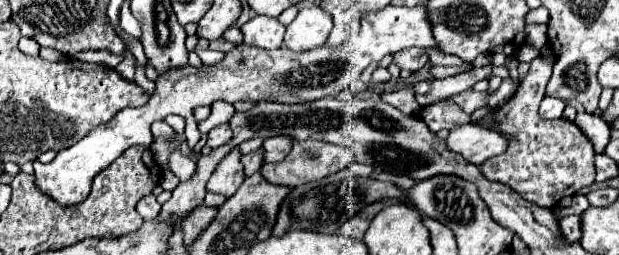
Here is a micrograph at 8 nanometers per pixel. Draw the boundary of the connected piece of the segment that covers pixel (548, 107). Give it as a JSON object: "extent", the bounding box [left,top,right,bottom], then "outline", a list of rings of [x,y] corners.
{"extent":[539,97,565,119],"outline":[[[545,97],[541,101],[541,107],[539,107],[539,115],[543,119],[557,119],[563,115],[563,109],[565,109],[565,103],[557,97]]]}

